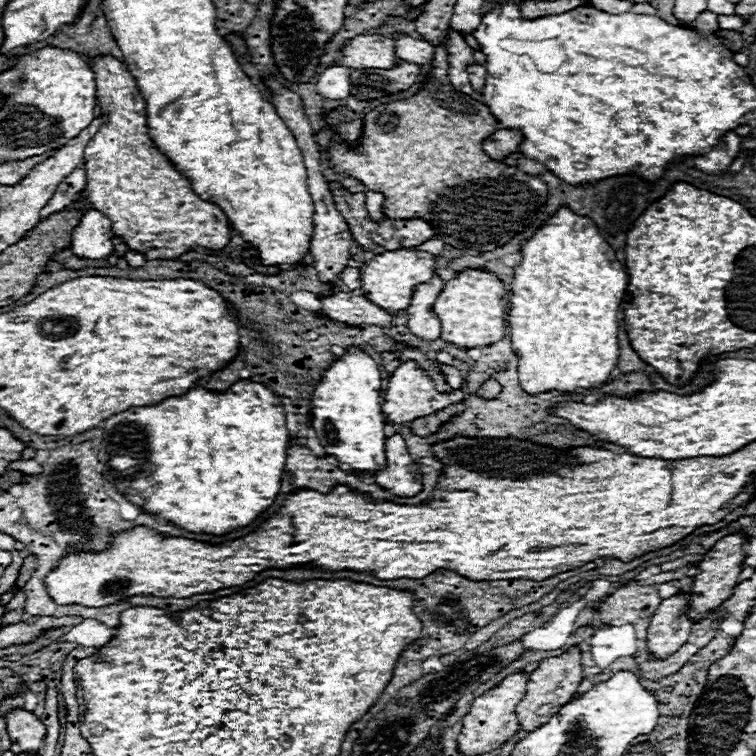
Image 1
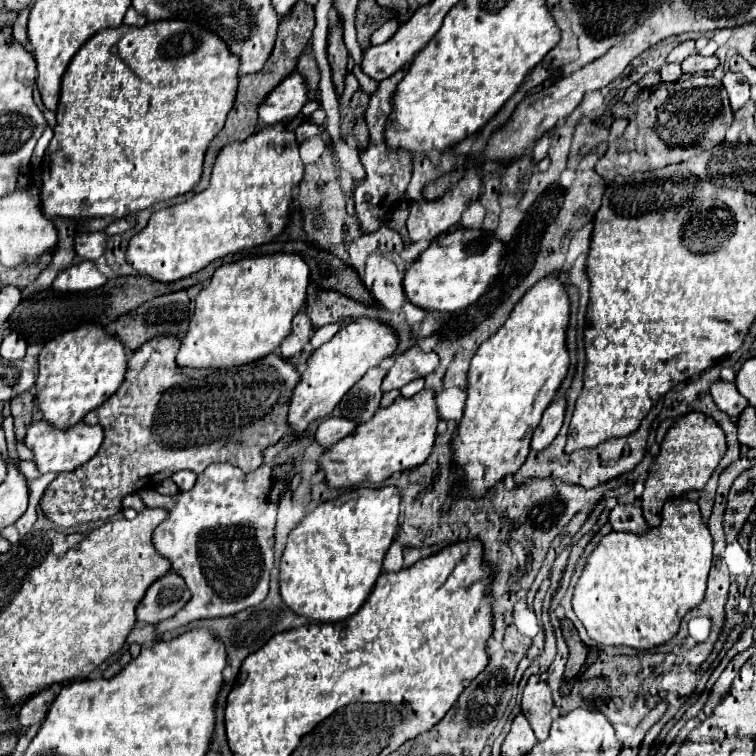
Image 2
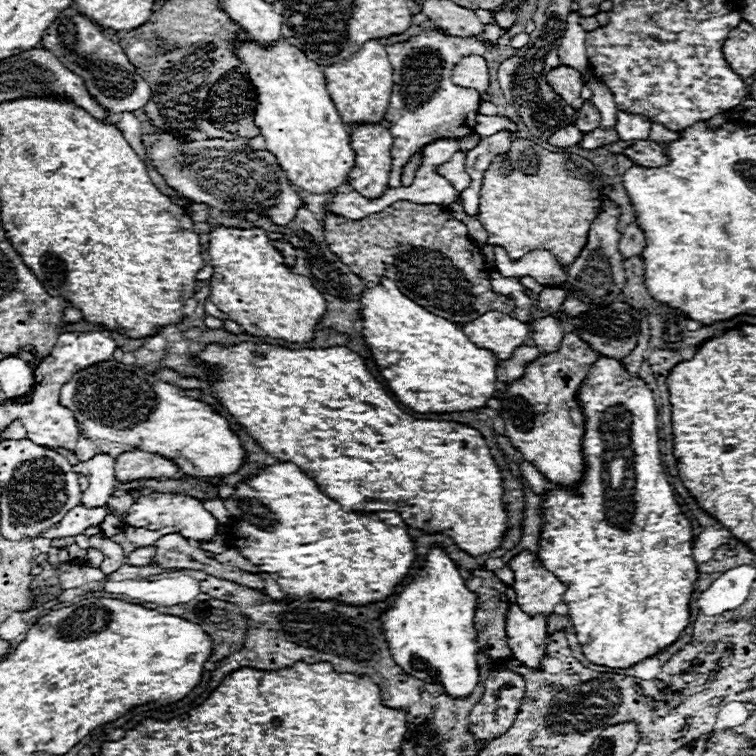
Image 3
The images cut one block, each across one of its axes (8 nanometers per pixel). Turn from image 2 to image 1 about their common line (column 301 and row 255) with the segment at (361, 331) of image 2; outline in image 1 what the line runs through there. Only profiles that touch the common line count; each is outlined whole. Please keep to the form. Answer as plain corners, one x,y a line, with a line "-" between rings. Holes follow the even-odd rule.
394,250
384,252
380,256
374,256
368,264
362,268
362,296
374,302
382,310
398,312
406,310
412,300
412,292
418,284
428,282
436,274
436,262
434,256
420,250

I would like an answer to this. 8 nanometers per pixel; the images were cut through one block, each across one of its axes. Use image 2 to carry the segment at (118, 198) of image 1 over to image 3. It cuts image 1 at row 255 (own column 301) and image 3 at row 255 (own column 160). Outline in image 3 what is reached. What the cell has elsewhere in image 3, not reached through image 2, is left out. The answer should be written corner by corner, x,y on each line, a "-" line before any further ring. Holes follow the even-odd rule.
214,226
208,238
210,264
214,266
210,300
218,310
240,324
248,334
284,338
288,342
310,342
316,324
326,312
326,300
306,276
290,272
266,232
262,228

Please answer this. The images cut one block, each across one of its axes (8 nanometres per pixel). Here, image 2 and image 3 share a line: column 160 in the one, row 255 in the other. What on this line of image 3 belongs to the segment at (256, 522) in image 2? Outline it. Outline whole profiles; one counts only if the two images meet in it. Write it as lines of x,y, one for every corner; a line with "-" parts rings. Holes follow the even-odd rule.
632,224
624,230
622,234
622,240
620,240
620,254
624,258
630,258
630,256
638,256
642,250
644,250
644,244
646,244
646,238
644,238
644,232
-
494,250
496,272
502,278
522,278
532,276
542,286
562,286
568,278
566,268
562,268
556,256
548,250
532,250
524,254
520,260
510,260
510,256
502,250

